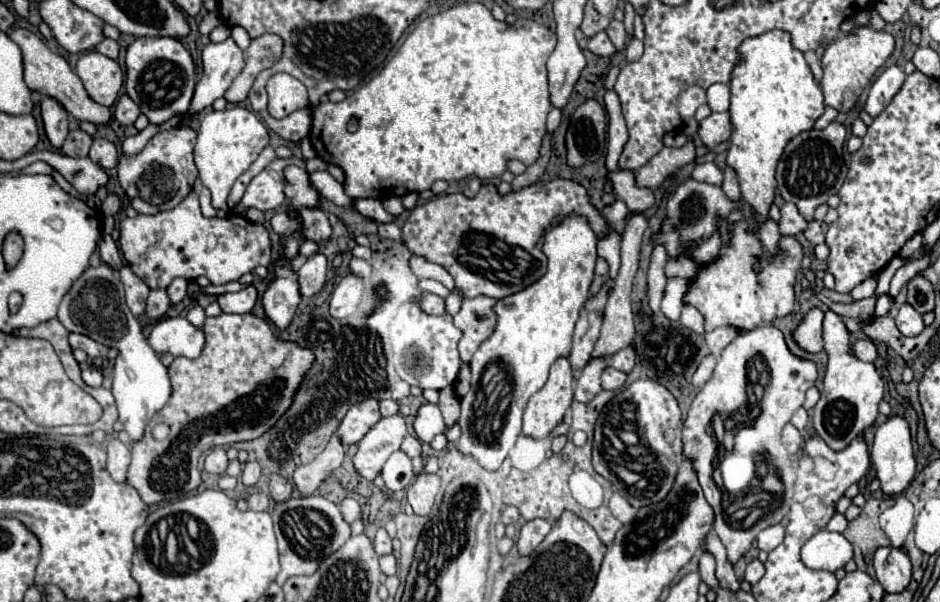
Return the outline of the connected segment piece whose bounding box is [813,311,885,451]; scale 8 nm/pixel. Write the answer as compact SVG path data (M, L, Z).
M825 311L823 321L825 351L829 357L827 373L823 379L823 391L819 403L813 407L813 425L817 435L835 451L845 449L851 439L863 433L879 415L879 403L883 399L885 383L873 363L863 363L855 357L851 345L851 333L847 331L841 317L833 311Z

